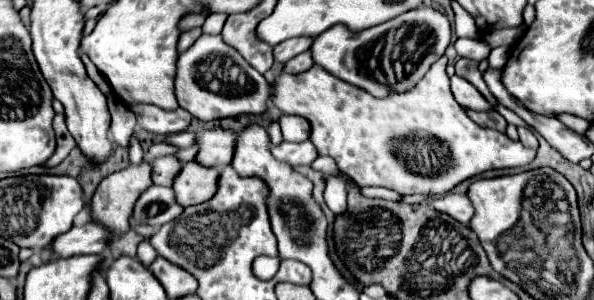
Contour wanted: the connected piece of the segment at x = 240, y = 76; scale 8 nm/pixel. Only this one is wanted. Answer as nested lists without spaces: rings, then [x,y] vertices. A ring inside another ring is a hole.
[[[202,34],[184,54],[178,58],[178,72],[174,78],[176,98],[180,108],[188,110],[200,120],[216,120],[238,114],[262,114],[268,110],[272,84],[256,72],[222,36]]]

